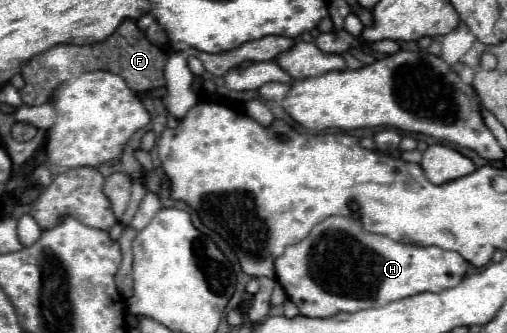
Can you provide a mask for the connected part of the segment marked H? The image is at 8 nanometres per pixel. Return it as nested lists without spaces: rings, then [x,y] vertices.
[[[330,216],[316,224],[312,232],[298,244],[288,246],[286,252],[276,258],[276,278],[286,288],[288,298],[298,306],[304,316],[334,316],[338,312],[358,312],[364,308],[384,306],[392,300],[408,298],[420,292],[438,292],[458,286],[468,270],[468,262],[458,252],[448,252],[436,246],[414,246],[398,244],[386,236],[370,234],[354,218]]]

